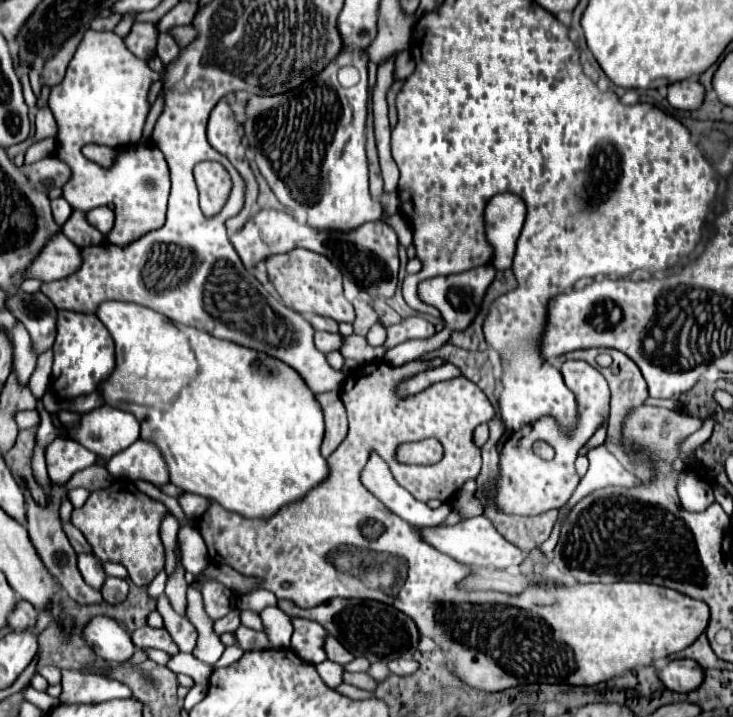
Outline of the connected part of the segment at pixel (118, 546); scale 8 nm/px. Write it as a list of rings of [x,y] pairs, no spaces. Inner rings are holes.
[[[113,480],[111,486],[93,490],[85,506],[73,510],[71,522],[93,546],[93,554],[101,562],[119,562],[129,570],[129,578],[147,586],[165,568],[165,550],[159,538],[159,528],[167,516],[163,502],[139,492],[131,480]]]

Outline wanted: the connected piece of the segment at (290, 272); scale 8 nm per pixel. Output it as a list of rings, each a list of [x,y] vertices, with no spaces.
[[[297,248],[287,254],[271,256],[267,258],[267,272],[269,280],[275,284],[281,300],[301,314],[319,314],[333,318],[337,322],[353,322],[355,310],[353,304],[343,296],[343,284],[341,284],[341,272],[339,268],[327,258],[317,252]]]

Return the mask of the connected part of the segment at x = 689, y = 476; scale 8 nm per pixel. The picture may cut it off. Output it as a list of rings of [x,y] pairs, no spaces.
[[[691,470],[679,474],[677,492],[683,508],[689,512],[703,512],[715,502],[713,488]]]

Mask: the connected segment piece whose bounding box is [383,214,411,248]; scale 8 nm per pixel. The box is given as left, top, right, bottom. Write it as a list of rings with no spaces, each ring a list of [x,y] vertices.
[[[393,214],[393,216],[383,216],[383,222],[385,224],[391,224],[391,228],[395,230],[395,234],[399,236],[399,244],[401,246],[409,246],[411,244],[411,228],[407,226],[407,222],[399,216],[399,214]]]

